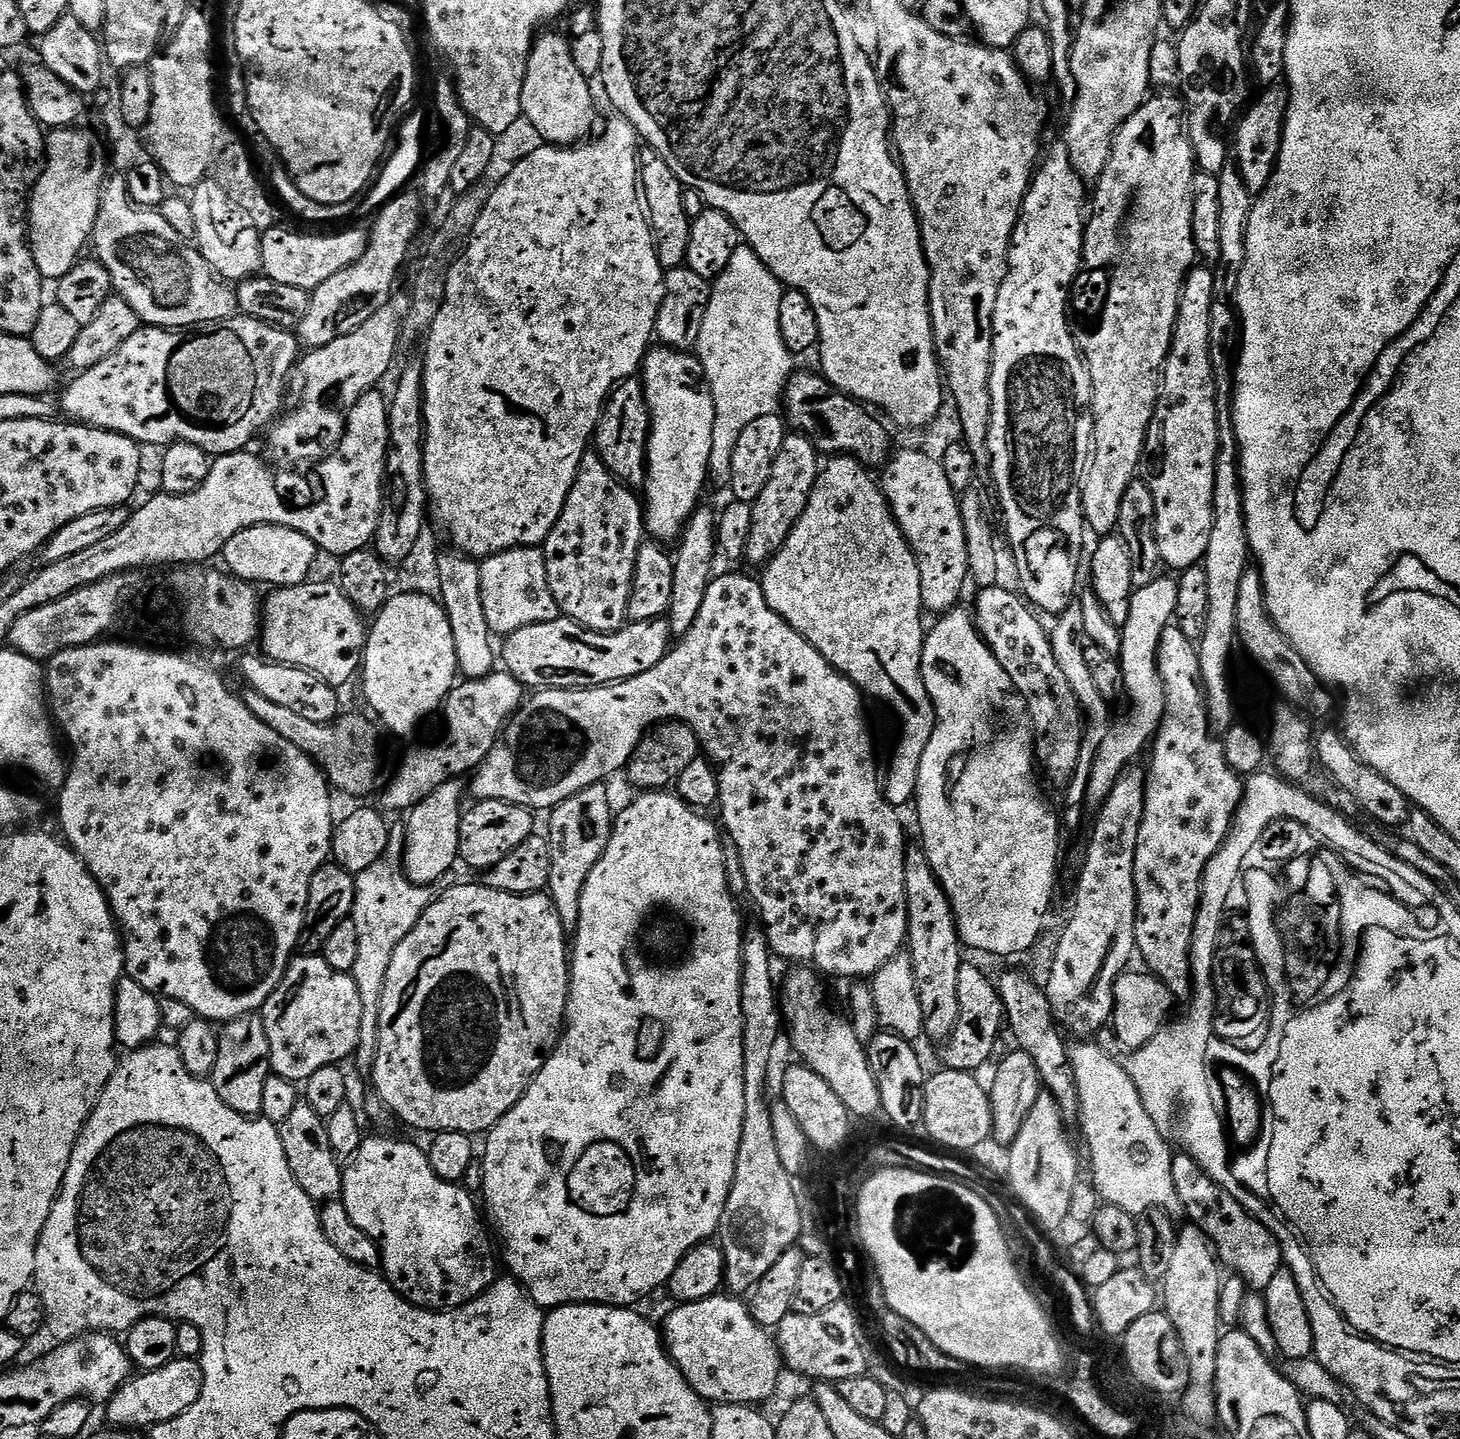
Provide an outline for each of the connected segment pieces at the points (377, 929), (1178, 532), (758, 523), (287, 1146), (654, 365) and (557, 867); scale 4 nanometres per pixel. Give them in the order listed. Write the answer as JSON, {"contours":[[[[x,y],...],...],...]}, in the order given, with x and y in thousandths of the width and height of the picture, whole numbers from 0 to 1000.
{"contours":[[[[274,574],[266,575],[264,591],[262,596],[253,602],[253,605],[243,607],[244,621],[240,639],[245,644],[245,666],[241,672],[241,679],[248,694],[248,716],[247,723],[242,732],[242,737],[249,744],[254,743],[259,730],[260,715],[260,700],[262,688],[264,685],[264,674],[267,674],[267,666],[273,660],[273,655],[284,646],[289,635],[295,630],[297,620],[295,616],[284,614],[277,607],[277,577]]],[[[817,185],[814,188],[814,192],[811,194],[811,203],[808,205],[808,218],[805,219],[805,229],[803,231],[803,242],[800,245],[800,249],[797,252],[796,266],[795,268],[795,279],[792,281],[790,290],[786,294],[786,304],[784,308],[784,318],[782,320],[782,332],[785,338],[788,338],[788,343],[790,343],[790,354],[792,355],[792,373],[793,374],[793,385],[795,391],[798,395],[805,395],[810,396],[816,395],[824,390],[826,385],[826,379],[829,379],[829,368],[832,363],[832,321],[836,309],[834,302],[834,290],[833,290],[833,266],[832,265],[832,254],[829,252],[829,210],[832,207],[832,188],[827,185]]],[[[538,302],[536,313],[533,313],[533,318],[530,318],[530,327],[527,327],[527,335],[525,335],[522,343],[519,343],[519,346],[514,350],[514,377],[511,377],[510,383],[510,389],[512,391],[525,393],[538,377],[538,374],[542,370],[547,360],[551,356],[552,349],[555,349],[558,335],[562,331],[562,320],[562,315],[559,313],[553,303]]],[[[210,766],[201,769],[201,772],[197,776],[196,780],[191,781],[193,799],[196,799],[196,808],[199,808],[199,816],[210,827],[213,834],[224,835],[234,830],[236,825],[234,810],[229,805],[229,799],[226,799],[226,791],[223,788],[223,776],[219,776]]],[[[447,241],[441,248],[440,266],[447,288],[444,332],[440,340],[442,370],[450,377],[462,376],[480,350],[479,341],[488,322],[486,310],[489,307],[489,277],[482,263],[482,256],[471,243]]],[[[413,544],[400,548],[396,552],[388,555],[388,557],[377,562],[375,570],[375,587],[377,588],[377,613],[375,622],[379,627],[379,632],[382,632],[387,648],[394,648],[396,644],[396,632],[399,628],[399,616],[401,616],[401,610],[404,610],[404,605],[410,602],[410,596],[415,591],[419,582],[421,562],[416,557],[416,550]]]]}

